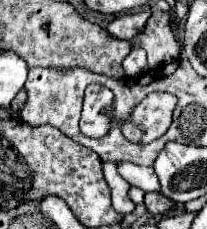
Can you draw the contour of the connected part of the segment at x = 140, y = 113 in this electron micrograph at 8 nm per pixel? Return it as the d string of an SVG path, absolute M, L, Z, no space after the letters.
M168 92L148 94L130 115L130 121L121 124L126 139L134 143L148 144L164 134L172 122L172 110L176 98Z

